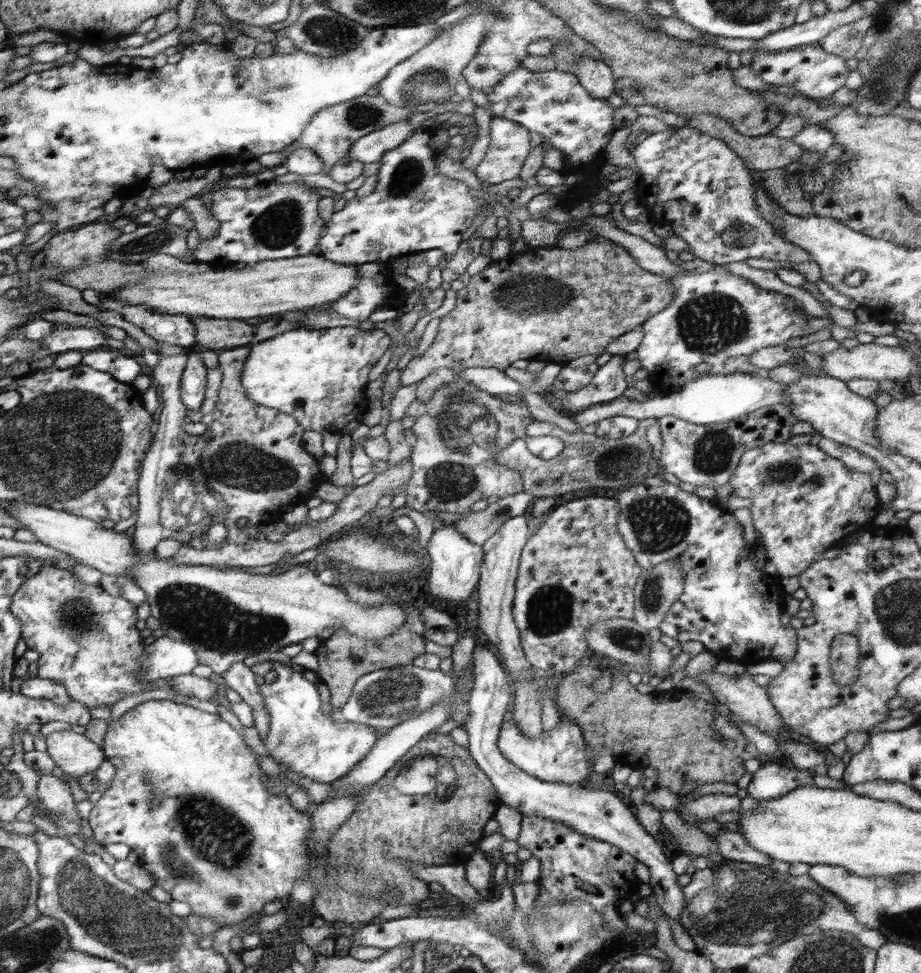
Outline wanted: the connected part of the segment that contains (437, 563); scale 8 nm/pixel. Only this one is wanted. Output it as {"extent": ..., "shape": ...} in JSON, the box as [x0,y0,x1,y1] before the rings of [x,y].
{"extent":[425,525,483,604],"shape":[[[452,525],[435,528],[425,548],[426,554],[430,556],[428,586],[432,596],[459,604],[470,598],[480,580],[483,548],[479,544],[470,542],[470,539],[460,534],[460,531]]]}

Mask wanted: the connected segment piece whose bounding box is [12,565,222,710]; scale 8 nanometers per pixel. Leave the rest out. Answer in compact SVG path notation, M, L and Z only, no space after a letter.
M46 565L46 568L42 568L42 572L38 572L36 576L30 576L30 580L22 584L13 596L12 612L22 622L22 640L28 649L40 654L37 661L37 677L61 684L66 688L71 699L81 701L90 710L102 705L112 707L126 696L140 694L153 688L174 690L177 693L177 702L182 702L183 696L215 701L218 694L222 692L221 683L216 678L207 679L192 673L155 681L141 679L138 676L139 659L145 651L140 632L136 628L134 602L125 600L124 597L113 596L98 585L82 584L70 570L50 568L50 565Z

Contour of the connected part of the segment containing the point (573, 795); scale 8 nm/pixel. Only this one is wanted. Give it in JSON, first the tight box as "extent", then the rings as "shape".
{"extent":[464,639,686,922],"shape":[[[481,639],[480,644],[476,644],[473,649],[476,659],[473,661],[473,690],[466,698],[468,719],[464,723],[464,729],[469,736],[468,748],[472,760],[489,776],[500,802],[515,808],[523,816],[543,816],[566,823],[575,831],[606,841],[620,852],[634,856],[636,861],[650,868],[649,884],[659,908],[666,916],[680,922],[682,909],[686,904],[683,886],[678,884],[672,861],[664,856],[661,844],[638,822],[626,799],[611,791],[538,780],[520,770],[500,752],[497,745],[500,726],[504,723],[504,714],[508,712],[508,704],[514,700],[514,696],[510,690],[508,674],[504,672],[498,656],[492,653],[491,648],[488,642]]]}

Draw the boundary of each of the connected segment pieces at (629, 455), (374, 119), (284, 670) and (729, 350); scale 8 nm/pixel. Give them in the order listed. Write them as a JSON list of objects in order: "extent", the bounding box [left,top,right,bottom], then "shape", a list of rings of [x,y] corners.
[{"extent":[495,418,657,497],"shape":[[[653,418],[641,420],[632,434],[609,439],[580,430],[570,434],[554,423],[532,419],[526,426],[527,436],[556,436],[563,440],[564,449],[558,458],[545,460],[532,454],[526,448],[526,441],[524,441],[526,437],[518,437],[507,447],[495,452],[495,461],[510,470],[519,472],[523,478],[523,490],[532,496],[555,497],[572,490],[596,488],[596,486],[607,489],[611,494],[629,486],[636,486],[648,476],[650,470],[648,464],[653,460],[653,456],[652,446],[646,439],[646,430],[655,422],[657,419]]]},{"extent":[281,95,412,175],"shape":[[[379,95],[358,96],[348,102],[342,102],[342,104],[318,111],[318,114],[304,128],[301,138],[298,138],[298,141],[290,144],[290,146],[281,152],[288,155],[288,153],[290,154],[298,148],[308,148],[308,150],[314,152],[322,160],[322,164],[324,164],[322,174],[328,175],[340,160],[348,156],[352,145],[362,136],[382,130],[382,128],[386,128],[390,124],[396,124],[396,122],[404,122],[410,114],[412,114],[410,110],[390,105],[386,99]]]},{"extent":[259,661,379,783],"shape":[[[273,661],[271,670],[276,670],[276,681],[270,685],[259,685],[264,708],[270,714],[270,730],[264,740],[270,756],[284,768],[288,767],[318,782],[332,783],[346,776],[374,748],[375,740],[379,737],[375,729],[345,721],[343,718],[328,718],[322,711],[322,700],[316,680],[308,673],[293,670],[288,664],[280,661]]]},{"extent":[636,265,831,395],"shape":[[[725,265],[713,266],[708,272],[692,273],[684,272],[679,276],[668,278],[677,294],[674,300],[663,308],[658,314],[651,316],[644,324],[641,324],[644,336],[640,346],[636,349],[640,369],[648,372],[647,380],[655,384],[656,394],[666,395],[671,391],[677,391],[684,384],[697,380],[703,373],[697,373],[695,366],[708,364],[712,367],[705,374],[730,375],[747,373],[758,377],[768,378],[768,370],[756,368],[748,362],[748,356],[767,346],[780,346],[788,342],[790,338],[800,338],[831,326],[831,320],[812,316],[805,309],[795,311],[787,309],[789,296],[762,290],[752,284],[743,276],[734,276]]]}]

